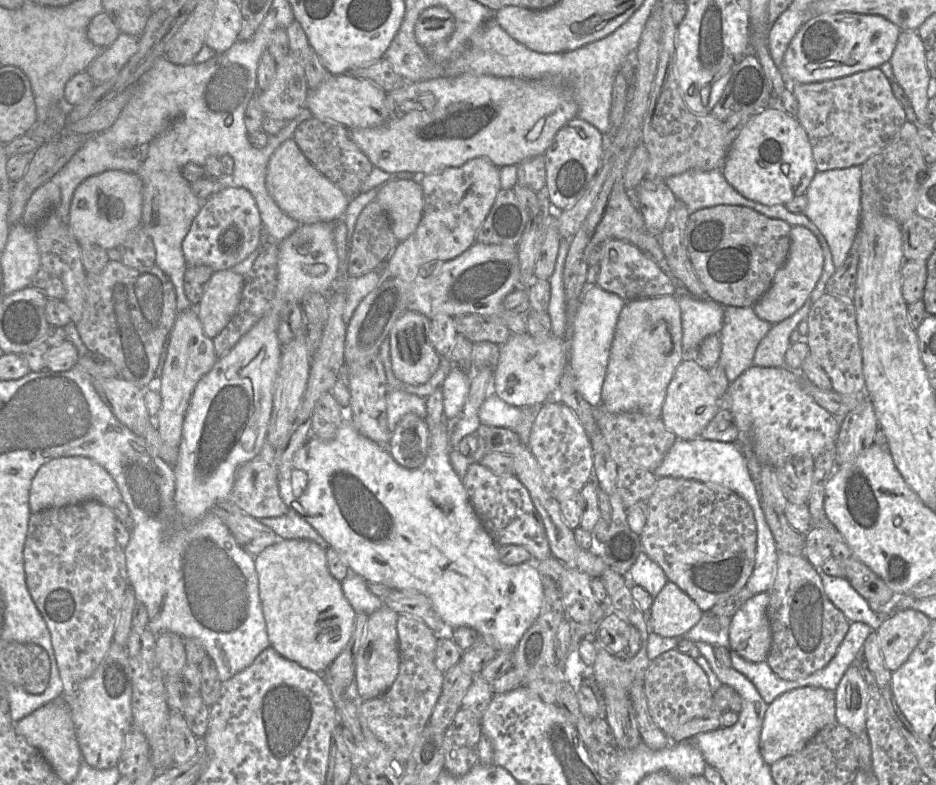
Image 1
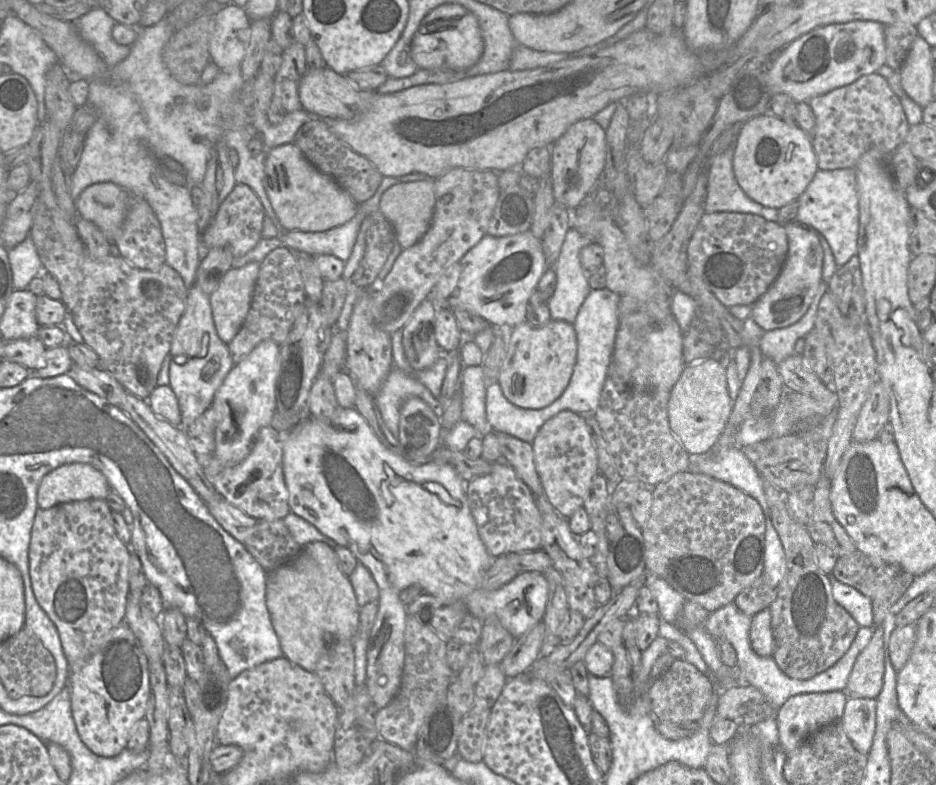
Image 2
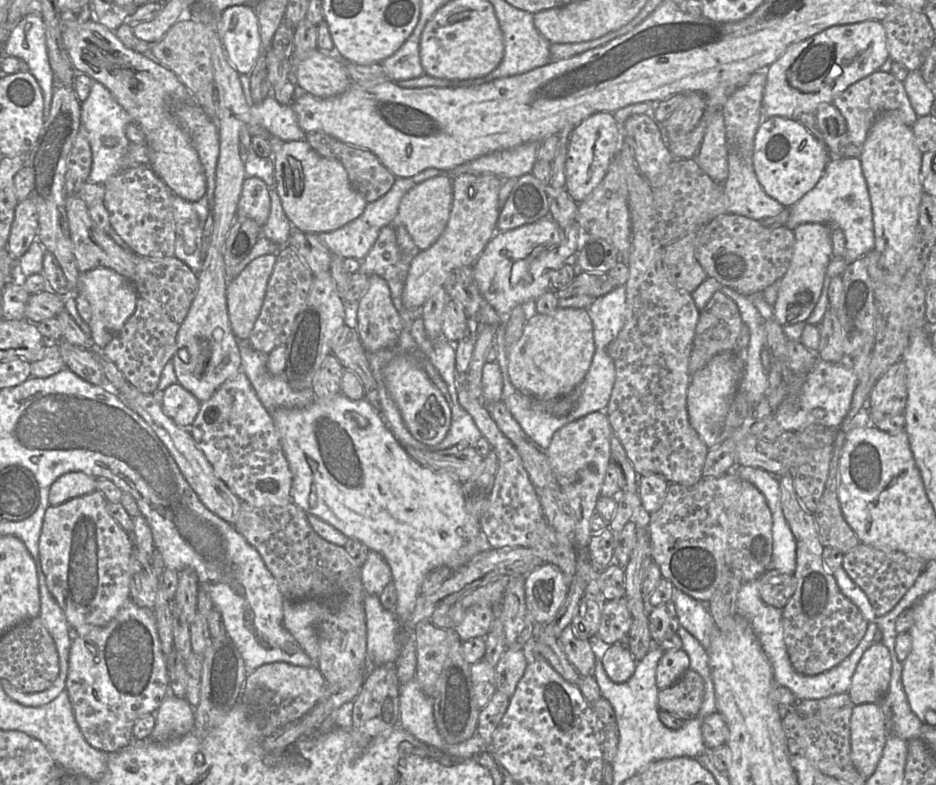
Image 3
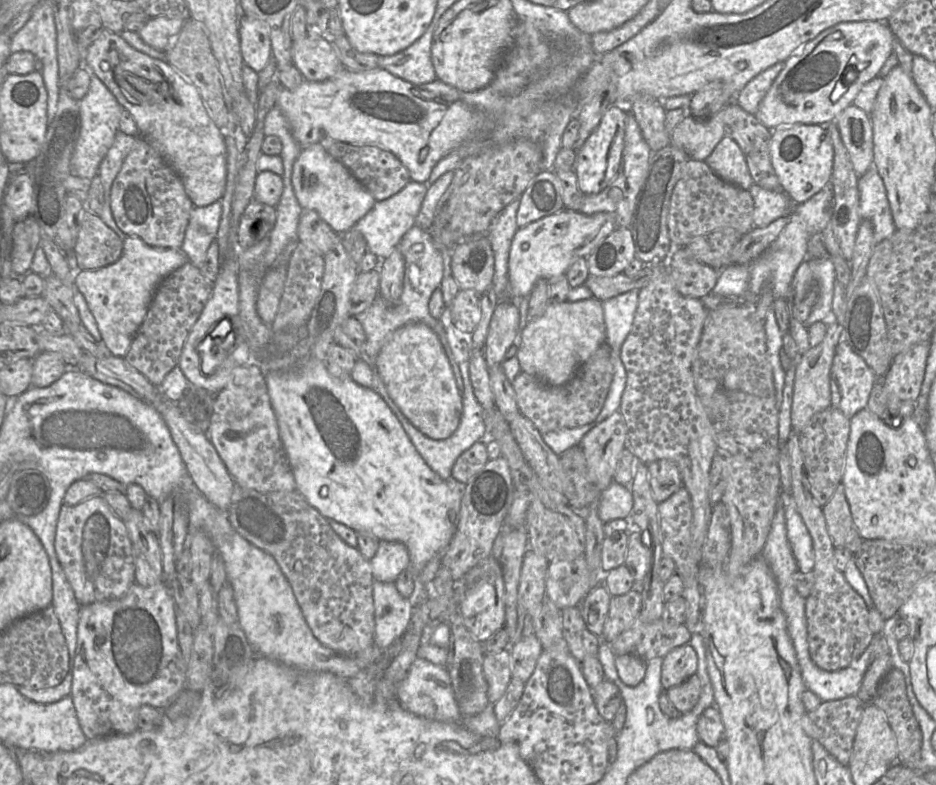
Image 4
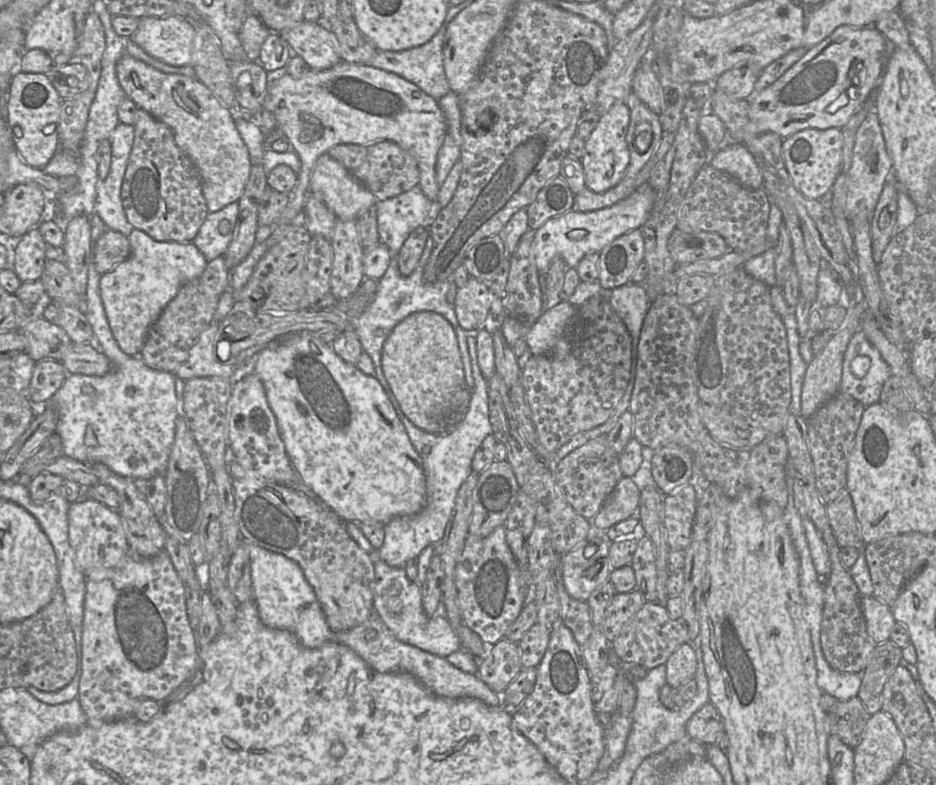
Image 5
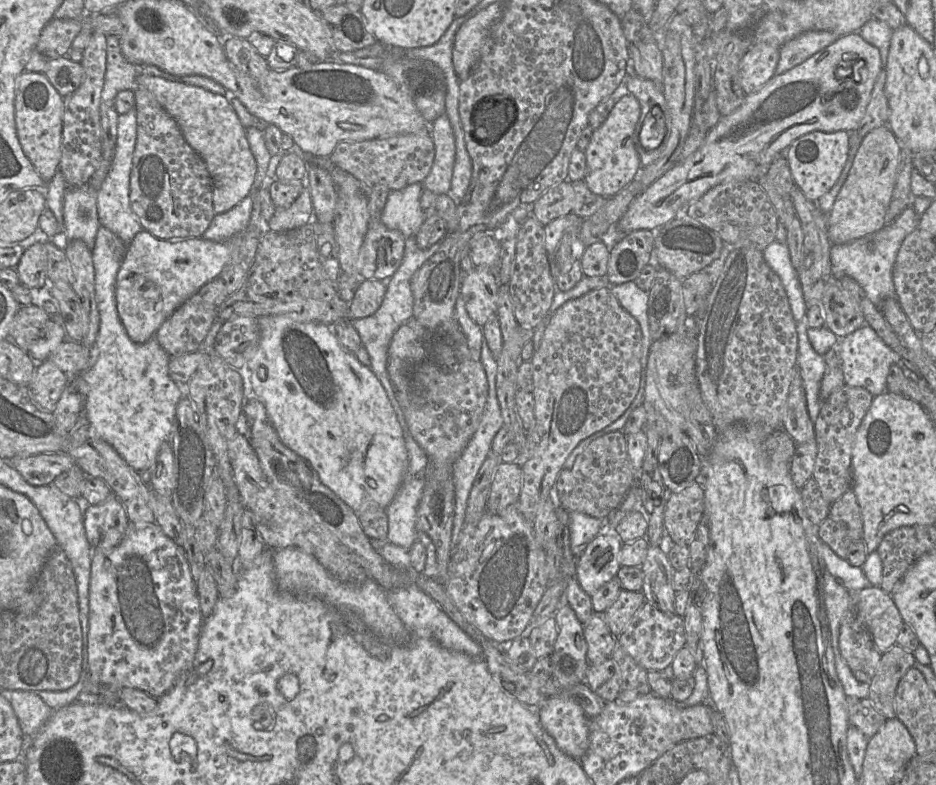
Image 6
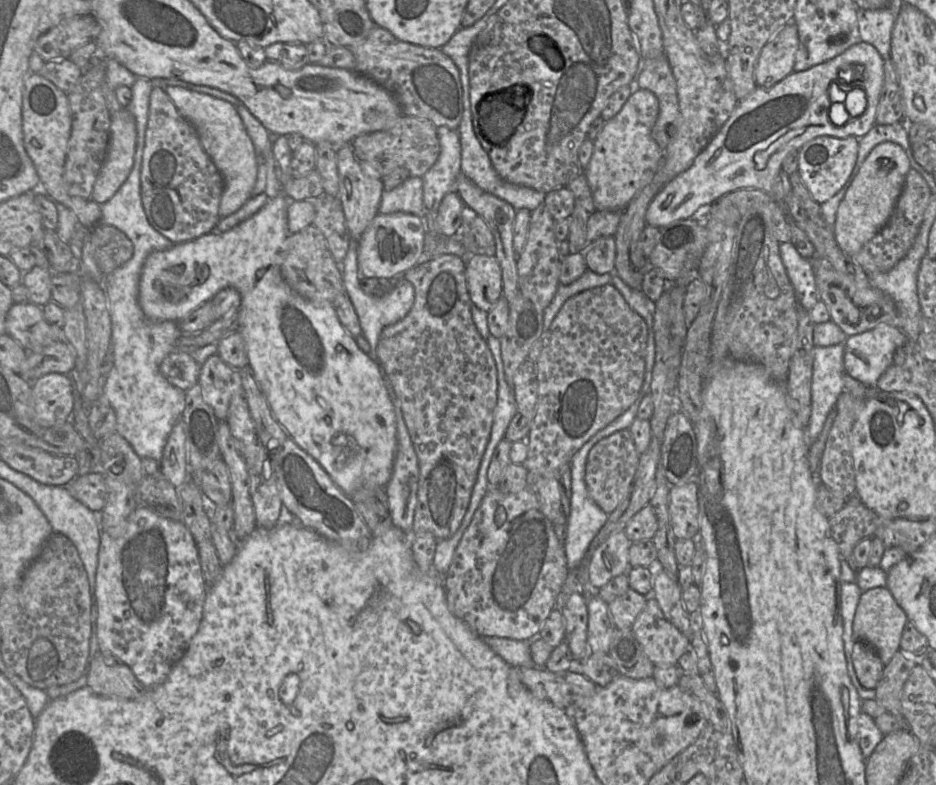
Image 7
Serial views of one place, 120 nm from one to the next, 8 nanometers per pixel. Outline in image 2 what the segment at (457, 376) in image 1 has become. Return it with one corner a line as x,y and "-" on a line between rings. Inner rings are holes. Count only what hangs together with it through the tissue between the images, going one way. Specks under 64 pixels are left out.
482,366
463,367
460,372
461,420
476,428
480,436
490,433
486,418
487,385

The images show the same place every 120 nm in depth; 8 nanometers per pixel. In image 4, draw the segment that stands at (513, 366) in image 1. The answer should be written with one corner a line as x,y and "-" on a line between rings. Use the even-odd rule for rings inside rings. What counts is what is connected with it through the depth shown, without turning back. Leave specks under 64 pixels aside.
595,298
548,304
543,314
522,330
516,354
521,372
551,386
570,382
581,366
606,342
602,302

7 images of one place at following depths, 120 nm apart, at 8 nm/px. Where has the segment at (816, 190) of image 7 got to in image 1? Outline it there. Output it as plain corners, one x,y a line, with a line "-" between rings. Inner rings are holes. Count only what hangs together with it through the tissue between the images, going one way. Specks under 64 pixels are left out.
770,106
745,125
722,166
725,179
737,192
766,206
785,205
805,194
816,172
811,144
802,125
786,111

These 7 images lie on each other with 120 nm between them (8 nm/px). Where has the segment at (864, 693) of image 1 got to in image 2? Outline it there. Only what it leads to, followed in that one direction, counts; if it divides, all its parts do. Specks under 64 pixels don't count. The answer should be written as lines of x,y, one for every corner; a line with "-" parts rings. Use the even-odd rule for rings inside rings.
849,697
840,722
854,747
868,755
876,731
876,700

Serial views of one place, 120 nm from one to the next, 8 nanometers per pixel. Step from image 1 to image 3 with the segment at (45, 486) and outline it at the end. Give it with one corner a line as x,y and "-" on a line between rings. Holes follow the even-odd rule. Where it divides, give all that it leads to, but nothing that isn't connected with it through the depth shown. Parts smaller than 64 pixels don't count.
68,472
58,477
49,490
50,506
57,506
97,490
97,479
84,472

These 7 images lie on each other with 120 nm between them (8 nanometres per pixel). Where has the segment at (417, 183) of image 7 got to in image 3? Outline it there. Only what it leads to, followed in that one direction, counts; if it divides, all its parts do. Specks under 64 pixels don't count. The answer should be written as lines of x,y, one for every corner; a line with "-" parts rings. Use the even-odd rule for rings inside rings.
396,177
390,190
379,199
368,203
359,217
336,230
319,233
320,241
330,250
332,257
362,260
377,240
381,228
392,224
396,219
401,199
415,184
411,177

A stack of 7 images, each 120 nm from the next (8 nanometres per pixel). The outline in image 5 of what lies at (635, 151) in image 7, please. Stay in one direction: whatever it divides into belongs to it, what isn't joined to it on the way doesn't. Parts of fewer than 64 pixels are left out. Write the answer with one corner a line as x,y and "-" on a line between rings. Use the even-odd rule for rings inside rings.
626,102
614,104
603,116
597,126
585,140
584,153
581,158
585,186
596,193
603,193
615,187
623,178
630,161
626,143
626,133
630,122
630,110

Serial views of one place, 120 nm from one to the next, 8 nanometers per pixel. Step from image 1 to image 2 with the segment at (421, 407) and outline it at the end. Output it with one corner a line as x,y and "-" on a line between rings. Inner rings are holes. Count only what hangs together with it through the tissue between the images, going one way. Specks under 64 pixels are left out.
393,367
376,396
376,403
383,422
395,437
399,431
400,410
410,398
423,400
439,417
442,413
440,401
411,374

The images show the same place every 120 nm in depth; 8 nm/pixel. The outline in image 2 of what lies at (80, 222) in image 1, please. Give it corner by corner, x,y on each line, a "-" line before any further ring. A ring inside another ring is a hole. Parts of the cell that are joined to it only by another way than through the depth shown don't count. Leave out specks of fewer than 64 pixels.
111,182
85,188
75,200
77,215
94,223
112,242
117,237
130,203
130,193

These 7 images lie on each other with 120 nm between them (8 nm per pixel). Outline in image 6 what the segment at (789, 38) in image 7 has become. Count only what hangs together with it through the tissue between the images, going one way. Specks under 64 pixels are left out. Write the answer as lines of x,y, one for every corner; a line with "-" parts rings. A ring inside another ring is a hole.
754,43
740,62
740,84
746,95
765,86
774,76
780,48
767,43

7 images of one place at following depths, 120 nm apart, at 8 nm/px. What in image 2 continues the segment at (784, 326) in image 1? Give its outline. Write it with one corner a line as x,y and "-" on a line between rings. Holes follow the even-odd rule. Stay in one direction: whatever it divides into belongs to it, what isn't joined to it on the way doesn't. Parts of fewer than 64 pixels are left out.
821,282
805,315
791,326
765,331
760,340
760,349
765,358
779,365
791,356
798,338
805,337
814,328
819,303
827,292
828,283

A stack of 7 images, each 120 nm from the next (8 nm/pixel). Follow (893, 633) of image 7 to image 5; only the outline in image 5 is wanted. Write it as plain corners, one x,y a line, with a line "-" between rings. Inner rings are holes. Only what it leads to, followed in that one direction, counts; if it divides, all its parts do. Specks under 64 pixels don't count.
863,596
861,600
866,629
875,645
890,640
892,629
896,623
892,608
874,596

